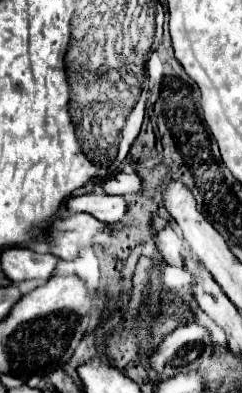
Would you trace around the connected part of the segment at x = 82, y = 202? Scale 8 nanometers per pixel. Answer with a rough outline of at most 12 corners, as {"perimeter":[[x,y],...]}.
{"perimeter":[[105,193],[69,199],[67,209],[91,213],[101,223],[121,223],[125,197]]}

